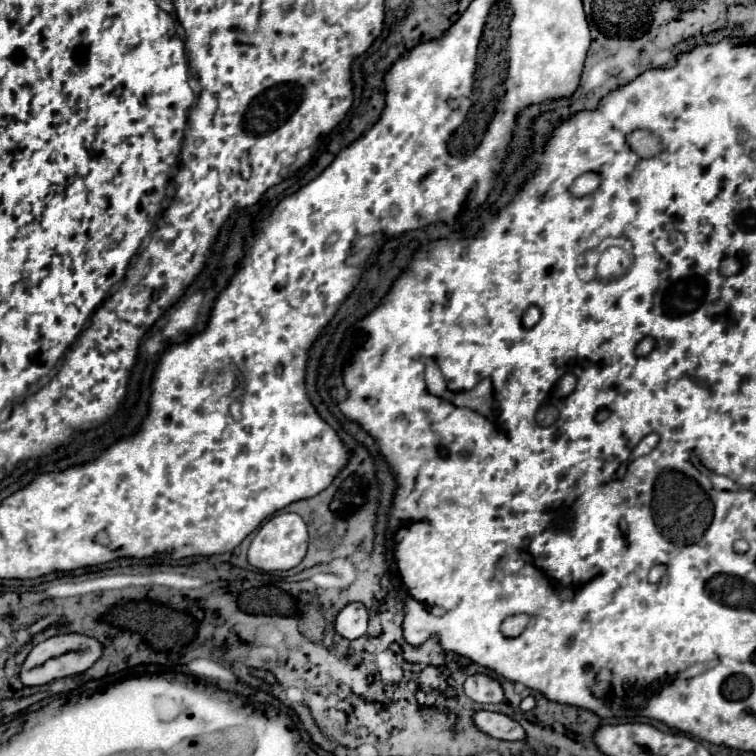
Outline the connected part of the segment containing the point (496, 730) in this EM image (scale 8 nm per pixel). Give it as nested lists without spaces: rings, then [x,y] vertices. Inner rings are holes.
[[[478,711],[474,713],[474,721],[484,733],[498,739],[524,739],[526,737],[522,725],[504,713]]]

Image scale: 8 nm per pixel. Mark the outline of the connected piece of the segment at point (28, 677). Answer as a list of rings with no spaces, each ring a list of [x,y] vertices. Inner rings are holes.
[[[58,635],[58,637],[50,637],[42,643],[38,643],[28,659],[24,661],[22,665],[22,673],[20,673],[20,679],[24,685],[44,685],[44,683],[50,683],[54,679],[62,679],[62,677],[70,677],[70,675],[76,675],[76,673],[82,673],[86,671],[98,657],[102,655],[102,645],[92,639],[92,637],[86,637],[86,635]],[[48,651],[60,651],[60,655],[54,655],[54,657],[48,657]],[[62,651],[68,651],[68,653],[62,653]]]

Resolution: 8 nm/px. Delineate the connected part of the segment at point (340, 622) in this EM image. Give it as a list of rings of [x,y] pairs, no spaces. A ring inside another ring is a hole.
[[[352,603],[338,613],[336,631],[346,639],[358,639],[366,633],[366,623],[368,623],[366,607],[362,607],[360,603]]]

